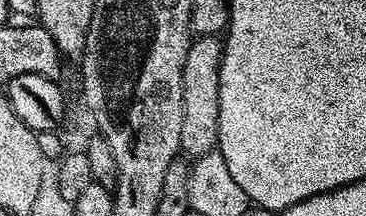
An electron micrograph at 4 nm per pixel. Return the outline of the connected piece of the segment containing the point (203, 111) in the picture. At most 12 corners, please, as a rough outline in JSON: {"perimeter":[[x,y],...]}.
{"perimeter":[[220,35],[197,36],[183,62],[181,152],[217,147]]}

